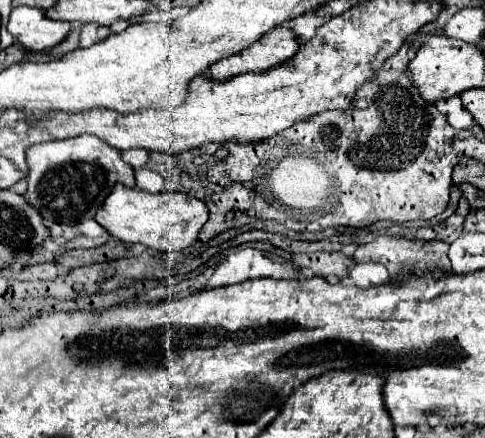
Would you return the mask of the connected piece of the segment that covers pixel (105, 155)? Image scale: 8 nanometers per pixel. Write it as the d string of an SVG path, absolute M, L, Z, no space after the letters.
M82 134L70 140L46 142L32 146L26 156L28 160L28 202L40 210L46 224L68 222L74 224L84 216L94 218L96 210L102 206L110 188L114 184L124 184L128 188L136 186L134 170L122 160L118 148L108 146L98 136Z

